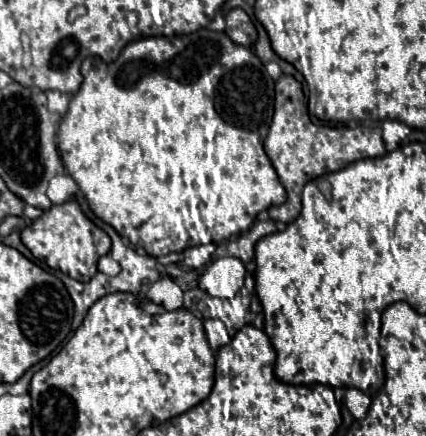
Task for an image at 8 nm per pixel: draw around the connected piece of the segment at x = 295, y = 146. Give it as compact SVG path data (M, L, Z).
M283 74L275 82L275 114L273 122L269 126L267 138L263 142L265 152L281 180L281 184L287 190L287 200L281 206L271 206L269 218L281 220L285 224L293 222L299 216L301 210L301 190L303 186L327 172L341 170L349 166L351 162L363 160L363 158L377 158L385 154L385 144L381 138L381 128L367 128L367 126L339 126L339 128L325 128L315 126L311 122L305 94L301 84L289 76Z

